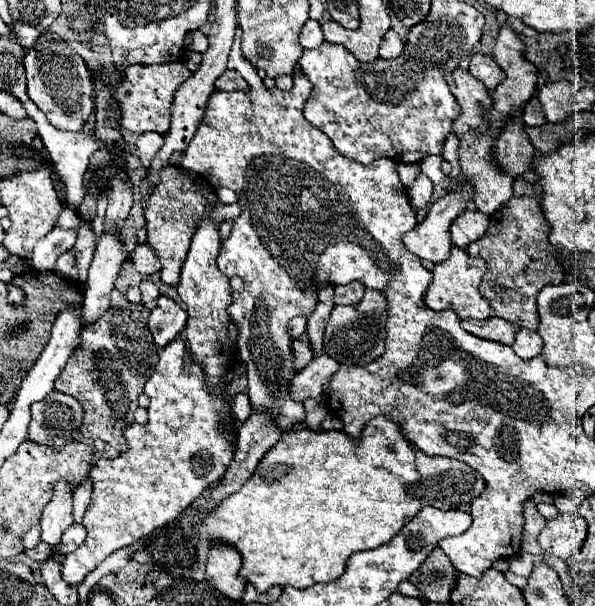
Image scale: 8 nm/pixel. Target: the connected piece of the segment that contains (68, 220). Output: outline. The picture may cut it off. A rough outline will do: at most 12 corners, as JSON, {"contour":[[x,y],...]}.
{"contour":[[64,207],[58,227],[80,229],[90,223],[80,213]]}

